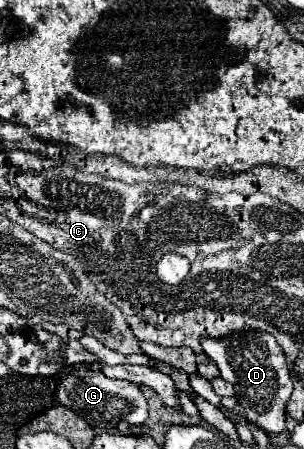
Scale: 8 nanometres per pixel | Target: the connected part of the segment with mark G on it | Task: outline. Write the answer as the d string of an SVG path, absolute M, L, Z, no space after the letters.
M79 369L69 373L69 377L65 377L57 389L57 399L65 407L73 409L79 417L83 417L97 433L113 429L113 423L117 421L141 425L147 419L147 399L143 397L139 385L123 379L109 379L101 371Z

